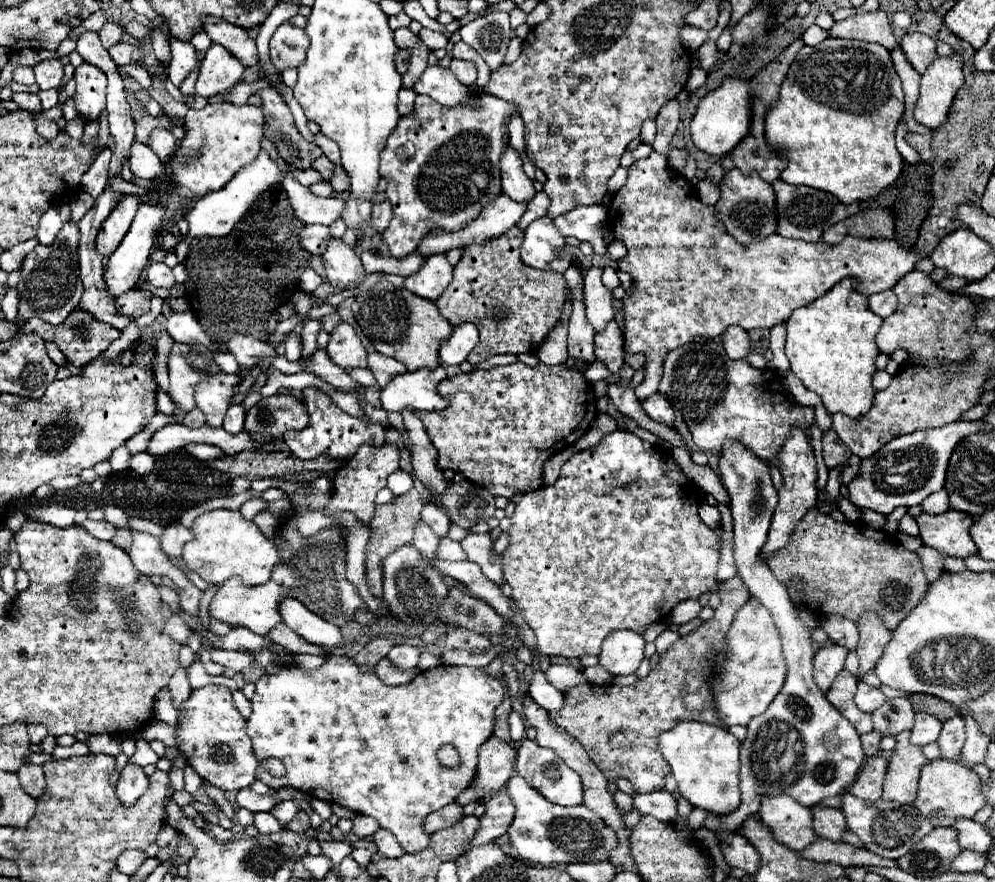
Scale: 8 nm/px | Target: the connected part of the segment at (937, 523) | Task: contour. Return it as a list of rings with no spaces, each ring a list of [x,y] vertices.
[[[948,509],[940,515],[922,513],[920,517],[916,517],[916,523],[920,527],[920,539],[924,541],[924,545],[936,549],[944,557],[960,559],[978,553],[970,537],[970,521],[970,515],[954,509]]]

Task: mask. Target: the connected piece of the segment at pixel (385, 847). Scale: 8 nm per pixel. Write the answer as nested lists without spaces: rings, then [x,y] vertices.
[[[378,829],[378,831],[372,835],[372,839],[374,839],[376,847],[378,847],[378,853],[382,853],[382,855],[386,855],[386,857],[400,857],[400,855],[406,853],[406,851],[402,849],[402,845],[398,845],[396,837],[394,837],[390,831],[386,831],[386,829]]]

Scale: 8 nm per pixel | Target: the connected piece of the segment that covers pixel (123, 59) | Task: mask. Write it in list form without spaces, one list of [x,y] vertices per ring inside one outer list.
[[[140,41],[134,43],[118,43],[110,47],[110,57],[114,59],[116,65],[128,65],[128,63],[138,63],[144,65],[144,49]]]

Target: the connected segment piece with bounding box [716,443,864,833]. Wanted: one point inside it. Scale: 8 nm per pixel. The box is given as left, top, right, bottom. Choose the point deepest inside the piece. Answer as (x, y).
(801, 746)

